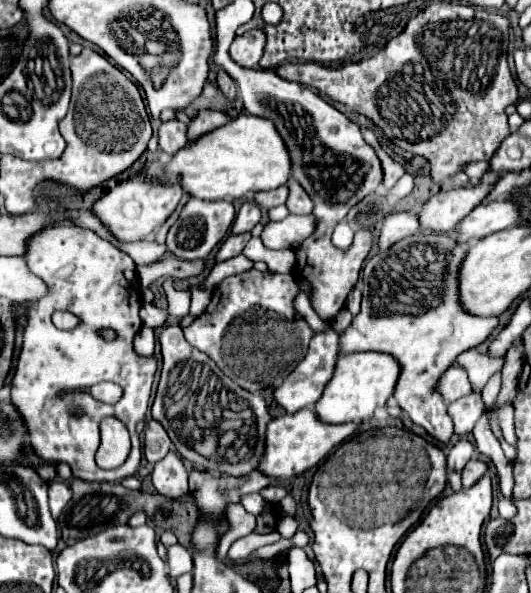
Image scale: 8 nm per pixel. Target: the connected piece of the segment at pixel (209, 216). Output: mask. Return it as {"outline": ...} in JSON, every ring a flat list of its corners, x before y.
{"outline":[[192,197,182,209,166,237,166,249,178,259,204,259,224,239,234,221,234,205,230,201,202,201]]}

